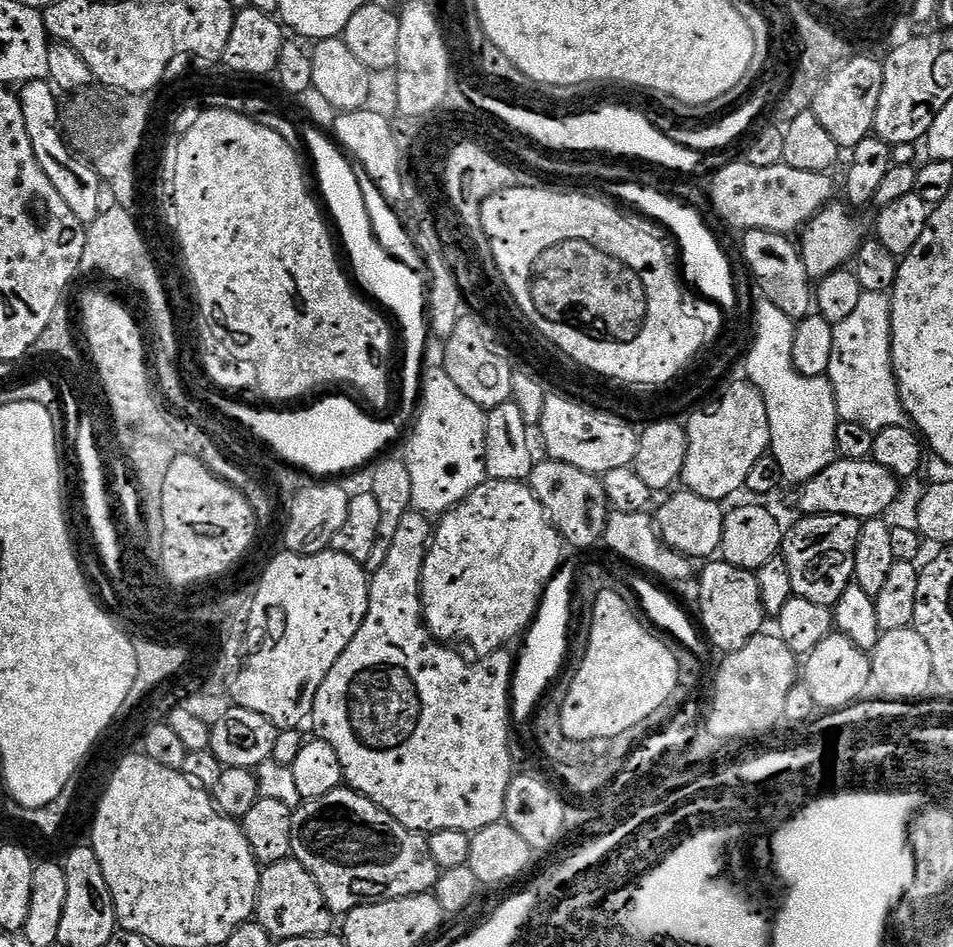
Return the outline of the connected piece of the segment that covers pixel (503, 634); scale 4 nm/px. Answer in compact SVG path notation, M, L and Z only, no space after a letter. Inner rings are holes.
M492 480L491 483L487 485L487 487L481 486L479 488L475 488L475 490L472 491L471 494L469 494L468 497L466 497L466 499L464 499L464 501L461 502L461 504L456 505L456 507L453 508L452 511L443 513L443 515L439 517L438 523L440 523L440 526L438 524L435 527L434 537L431 542L429 552L428 552L428 555L425 557L424 574L420 578L421 595L424 601L425 623L428 625L428 629L432 633L433 637L435 637L435 639L441 642L451 642L453 645L456 645L456 646L461 646L460 644L469 644L469 646L472 647L474 651L480 652L476 654L479 654L481 657L489 656L491 652L501 651L501 649L503 649L505 646L508 646L508 643L510 643L511 640L514 639L515 636L518 635L520 631L521 632L519 636L521 635L521 633L525 631L525 629L529 627L529 625L532 624L534 619L536 619L536 614L540 608L541 597L544 595L544 592L547 590L549 584L553 579L553 576L555 576L556 573L559 572L559 570L562 567L562 561L564 560L562 558L564 556L564 551L566 551L566 545L564 543L564 539L560 537L560 531L558 531L558 529L555 528L554 525L552 525L552 520L548 516L548 511L544 509L544 507L542 506L542 502L538 502L538 498L536 497L536 495L532 493L531 487L529 487L527 483L524 483L518 480Z

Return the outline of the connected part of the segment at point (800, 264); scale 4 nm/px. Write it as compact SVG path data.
M758 228L745 231L743 236L744 258L766 288L768 299L795 320L809 317L814 308L814 286L795 241L792 242L792 238L785 233L767 232Z

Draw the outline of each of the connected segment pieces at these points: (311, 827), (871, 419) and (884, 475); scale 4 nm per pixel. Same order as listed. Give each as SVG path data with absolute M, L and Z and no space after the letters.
M347 786L335 788L330 794L326 794L322 798L314 798L313 800L303 801L303 804L292 813L292 856L301 864L309 874L316 879L318 886L322 890L324 900L328 904L328 908L333 914L347 914L359 908L361 904L371 904L378 900L393 900L394 898L406 898L407 896L423 896L431 893L436 887L441 869L434 862L434 854L430 854L430 846L428 845L428 836L423 832L415 832L406 826L402 826L402 822L398 822L390 814L386 814L386 810L382 810L374 802L370 802L370 798L366 798L361 792L353 792Z
M876 308L872 313L867 310L855 312L848 319L848 337L843 337L838 348L838 359L834 364L834 383L838 406L843 419L850 424L866 426L874 433L882 433L887 428L899 428L905 423L906 411L900 393L900 385L896 381L896 369L893 359L893 317L889 309Z
M839 459L831 467L809 480L799 490L801 513L810 516L849 516L858 521L875 520L885 515L884 511L896 500L900 492L901 481L886 466L876 463L875 459L845 460Z

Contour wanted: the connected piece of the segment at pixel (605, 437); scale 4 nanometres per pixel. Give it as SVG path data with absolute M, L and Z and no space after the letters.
M563 394L546 396L538 432L544 435L547 455L551 459L597 474L633 467L640 446L640 432L629 421L613 416L611 412L593 410L579 400L569 400Z

